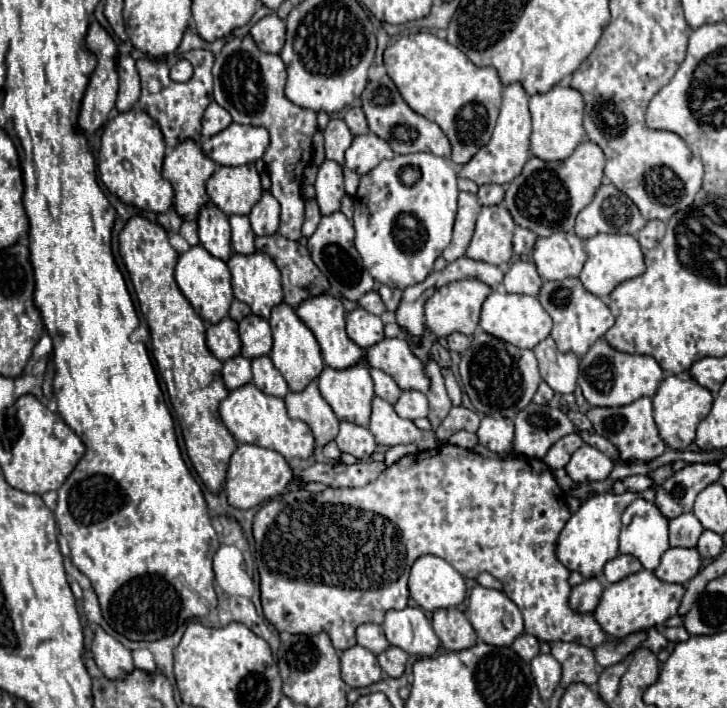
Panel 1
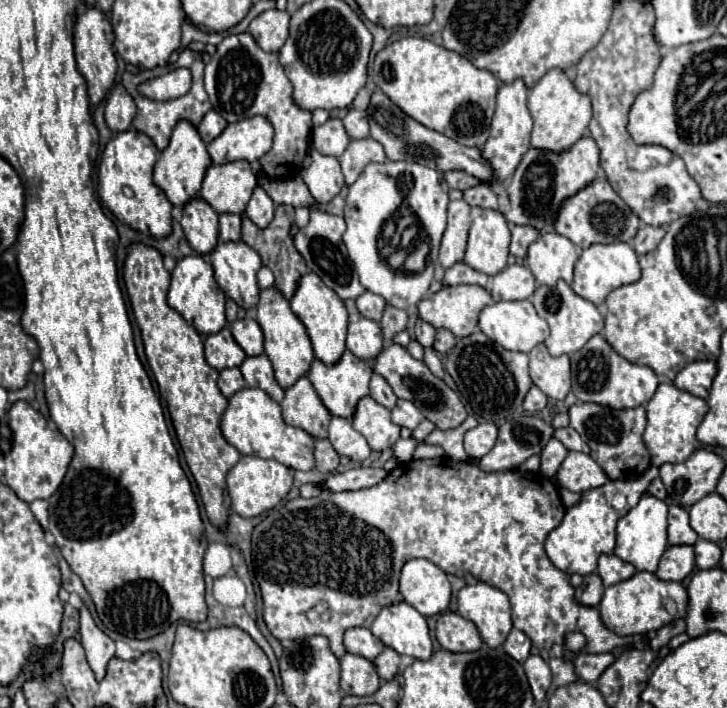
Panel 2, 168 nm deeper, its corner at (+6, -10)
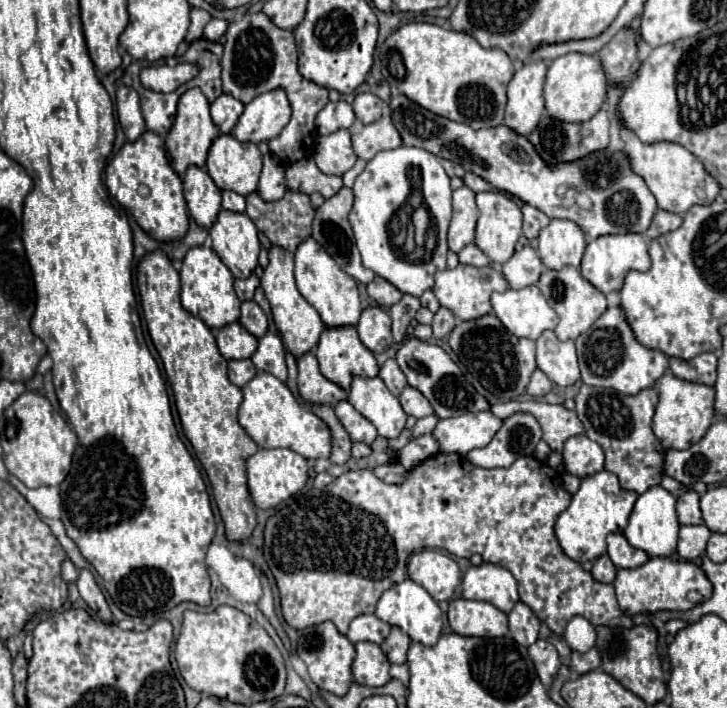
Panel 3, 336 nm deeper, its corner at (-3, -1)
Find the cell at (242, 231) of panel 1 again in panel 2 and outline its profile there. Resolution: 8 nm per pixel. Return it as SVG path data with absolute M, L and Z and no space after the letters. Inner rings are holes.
M219 214L219 238L225 238L225 242L241 238L239 214Z

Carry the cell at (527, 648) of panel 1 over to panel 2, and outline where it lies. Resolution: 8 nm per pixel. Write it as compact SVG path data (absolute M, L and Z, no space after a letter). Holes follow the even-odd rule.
M513 628L509 632L509 636L507 636L507 640L503 642L503 648L517 662L525 662L525 658L529 656L529 650L531 650L531 640L527 638L527 634L523 634L521 630Z

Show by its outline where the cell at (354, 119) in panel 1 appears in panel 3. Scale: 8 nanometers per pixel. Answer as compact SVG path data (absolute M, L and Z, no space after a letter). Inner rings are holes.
M358 93L356 99L354 99L354 103L352 103L352 107L354 107L356 117L364 125L368 125L368 123L374 123L374 121L378 121L382 117L384 101L380 97L372 95L372 93Z

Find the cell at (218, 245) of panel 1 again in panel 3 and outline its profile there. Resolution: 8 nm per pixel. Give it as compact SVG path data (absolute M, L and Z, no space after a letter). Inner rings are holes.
M194 165L188 167L184 173L184 197L192 219L200 227L210 229L210 225L214 225L214 217L218 217L222 209L222 191L214 185L206 169Z

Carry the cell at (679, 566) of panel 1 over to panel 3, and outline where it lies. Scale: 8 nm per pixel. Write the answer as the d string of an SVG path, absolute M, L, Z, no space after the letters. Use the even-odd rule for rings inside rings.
M682 525L678 537L678 555L684 561L694 561L706 551L706 543L710 537L710 529L706 525Z

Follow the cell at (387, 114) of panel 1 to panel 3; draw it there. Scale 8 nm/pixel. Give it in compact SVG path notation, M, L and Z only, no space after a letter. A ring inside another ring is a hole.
M400 93L390 97L388 107L404 145L426 149L436 157L462 165L466 171L486 179L498 191L544 211L550 219L574 221L590 239L608 233L644 233L652 221L656 199L642 177L632 173L622 151L612 153L602 149L574 163L548 167L526 137L516 135L504 125L474 131L466 123L456 123L426 111Z

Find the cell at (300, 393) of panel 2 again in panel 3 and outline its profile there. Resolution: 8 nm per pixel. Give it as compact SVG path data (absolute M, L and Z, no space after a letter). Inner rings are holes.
M314 353L302 355L296 363L298 363L298 393L302 403L336 407L338 401L346 399L348 393L320 373Z

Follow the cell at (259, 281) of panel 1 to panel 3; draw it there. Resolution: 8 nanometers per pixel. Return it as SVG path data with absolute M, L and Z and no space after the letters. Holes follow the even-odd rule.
M220 211L218 221L210 227L212 249L236 279L246 279L258 267L260 241L256 225L246 213Z

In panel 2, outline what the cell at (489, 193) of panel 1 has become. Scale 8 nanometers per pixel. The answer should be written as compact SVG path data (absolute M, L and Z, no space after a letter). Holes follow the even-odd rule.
M477 184L477 186L467 188L463 192L463 200L469 206L481 206L481 208L493 208L493 210L497 208L497 194L487 184Z

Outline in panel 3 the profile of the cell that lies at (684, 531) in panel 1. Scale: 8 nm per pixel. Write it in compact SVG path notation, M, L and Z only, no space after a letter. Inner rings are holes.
M694 491L682 493L676 503L676 513L680 525L702 525L702 513L700 513L700 497Z

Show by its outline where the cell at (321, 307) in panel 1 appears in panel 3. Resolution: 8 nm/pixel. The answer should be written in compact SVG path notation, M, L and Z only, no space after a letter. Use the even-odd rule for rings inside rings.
M310 237L296 249L294 261L296 261L294 273L296 273L298 291L318 311L324 325L330 327L330 329L334 329L338 325L356 325L358 317L362 313L356 281L352 277L348 277L342 269L338 269L338 265L324 251L324 247Z

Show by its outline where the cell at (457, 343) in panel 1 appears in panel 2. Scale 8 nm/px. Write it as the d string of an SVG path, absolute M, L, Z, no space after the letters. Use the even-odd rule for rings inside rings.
M439 328L437 334L435 334L435 342L433 342L435 352L443 352L443 354L445 354L445 352L449 352L453 346L455 346L455 336L453 336L449 330Z

